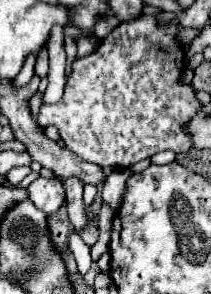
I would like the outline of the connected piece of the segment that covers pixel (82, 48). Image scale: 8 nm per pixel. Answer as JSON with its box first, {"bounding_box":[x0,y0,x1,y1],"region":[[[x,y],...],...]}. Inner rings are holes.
{"bounding_box":[74,36,100,59],"region":[[[92,36],[92,37],[82,37],[82,38],[74,37],[74,40],[75,40],[76,46],[77,46],[76,59],[78,59],[80,57],[84,57],[86,55],[89,55],[100,44],[100,40],[98,40],[94,36]]]}

